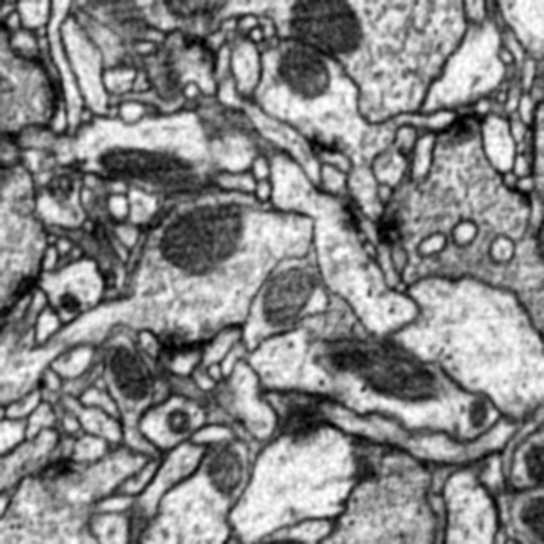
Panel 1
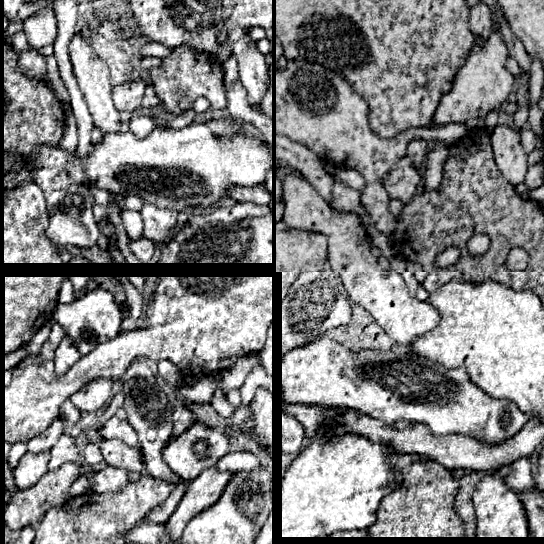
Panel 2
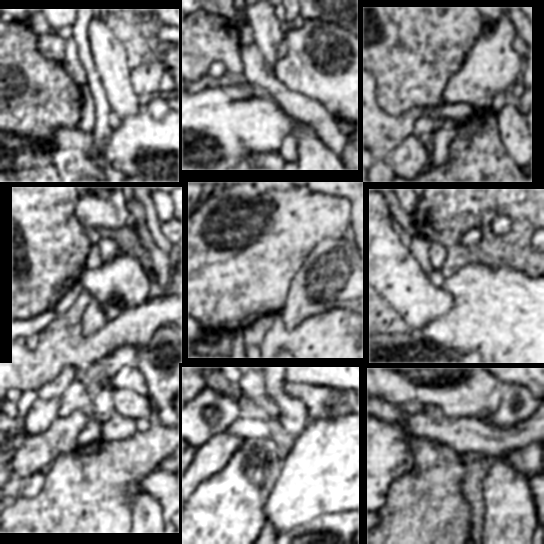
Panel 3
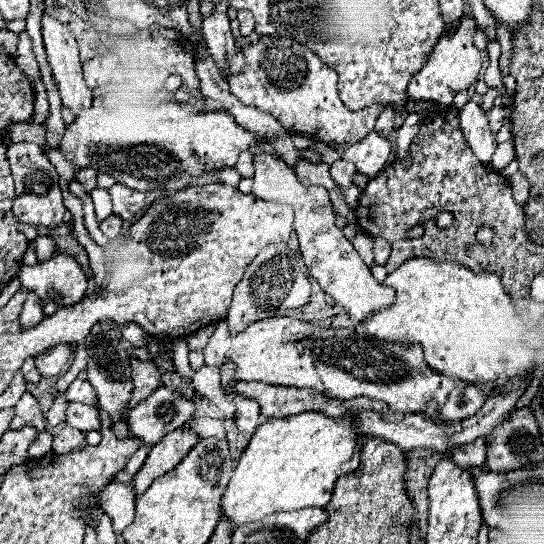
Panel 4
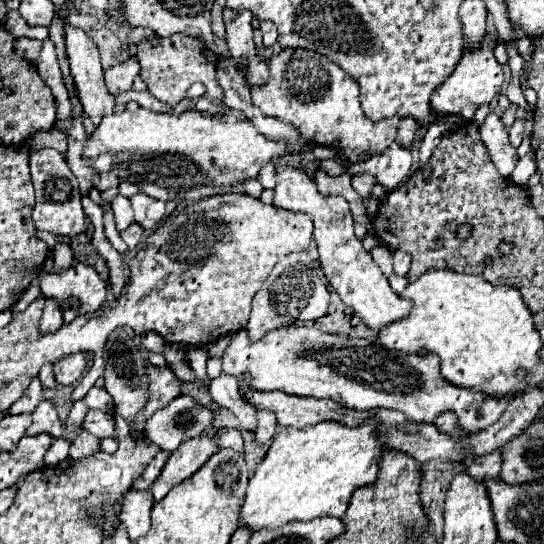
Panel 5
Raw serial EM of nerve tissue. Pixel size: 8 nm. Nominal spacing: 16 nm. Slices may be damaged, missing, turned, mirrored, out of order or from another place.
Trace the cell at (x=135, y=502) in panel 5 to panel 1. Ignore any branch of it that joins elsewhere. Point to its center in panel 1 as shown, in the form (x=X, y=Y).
(x=110, y=504)

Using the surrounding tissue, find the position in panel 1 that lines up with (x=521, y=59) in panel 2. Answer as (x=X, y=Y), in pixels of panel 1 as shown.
(x=514, y=49)

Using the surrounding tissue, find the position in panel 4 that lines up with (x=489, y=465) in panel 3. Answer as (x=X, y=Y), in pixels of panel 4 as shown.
(x=434, y=463)

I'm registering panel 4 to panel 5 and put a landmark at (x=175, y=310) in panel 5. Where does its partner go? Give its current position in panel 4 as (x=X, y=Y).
(x=156, y=302)

